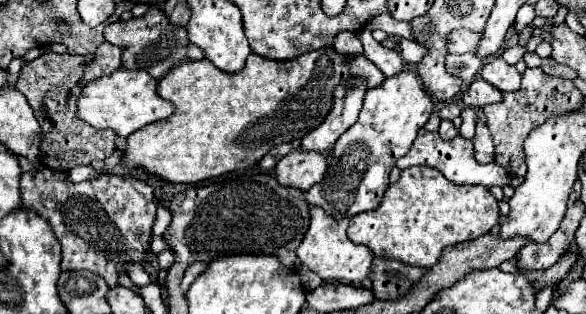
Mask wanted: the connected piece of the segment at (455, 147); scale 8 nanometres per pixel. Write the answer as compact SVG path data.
M420 130L410 152L406 156L402 156L396 166L400 170L408 168L408 166L416 166L416 164L422 164L422 166L432 166L436 170L440 170L450 182L456 182L456 184L482 184L486 188L492 188L492 186L506 186L510 182L506 170L498 164L478 164L476 158L474 158L474 146L472 146L472 140L464 140L462 136L456 136L452 140L442 140L438 132L428 132L428 130Z

